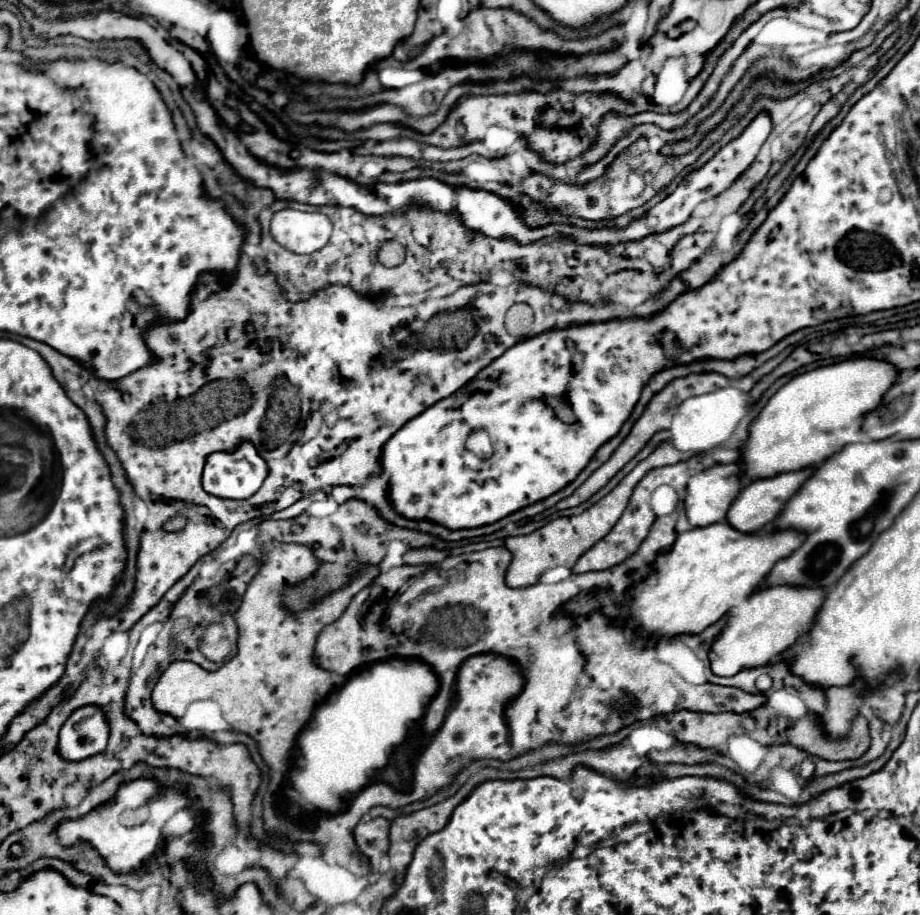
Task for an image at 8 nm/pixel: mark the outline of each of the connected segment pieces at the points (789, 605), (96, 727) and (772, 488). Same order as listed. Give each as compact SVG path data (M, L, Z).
M789 585L761 587L755 591L737 613L727 617L725 627L709 645L711 671L719 677L733 677L743 669L755 669L773 663L777 655L793 647L797 639L811 629L813 617L817 615L825 593L825 589L795 589Z
M85 705L65 721L59 733L59 755L65 761L83 761L95 753L103 753L107 739L105 713L93 705Z
M811 469L795 471L795 473L781 473L771 479L757 479L757 481L745 483L727 511L727 523L741 533L755 533L759 529L765 529L765 525L769 525L777 517L779 509L783 509L783 505L799 491L799 485L803 485L803 481L809 475L811 475Z

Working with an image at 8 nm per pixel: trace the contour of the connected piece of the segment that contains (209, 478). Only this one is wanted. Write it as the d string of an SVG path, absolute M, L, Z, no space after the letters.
M245 441L233 453L213 453L207 457L203 471L203 489L225 499L247 499L261 487L267 473L267 463L259 457L257 449Z

